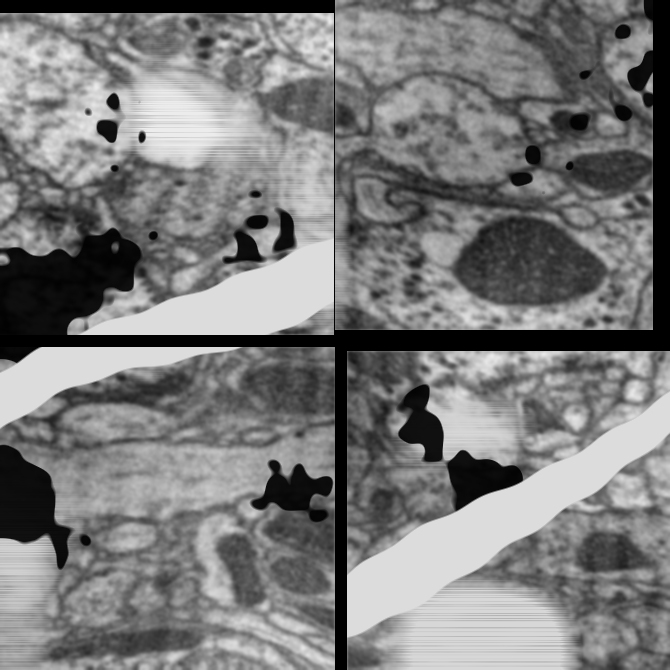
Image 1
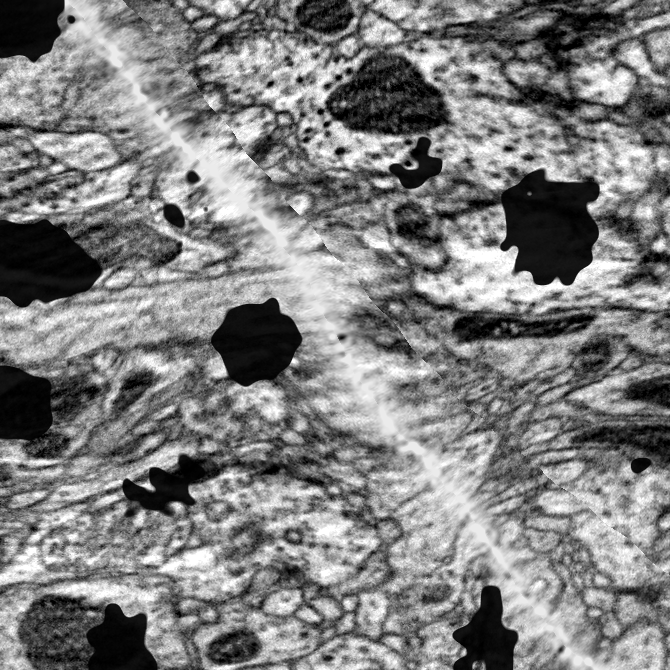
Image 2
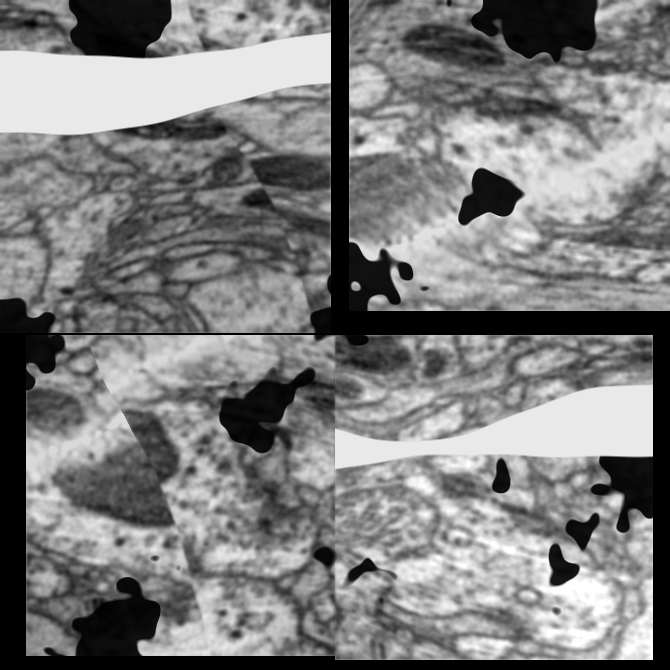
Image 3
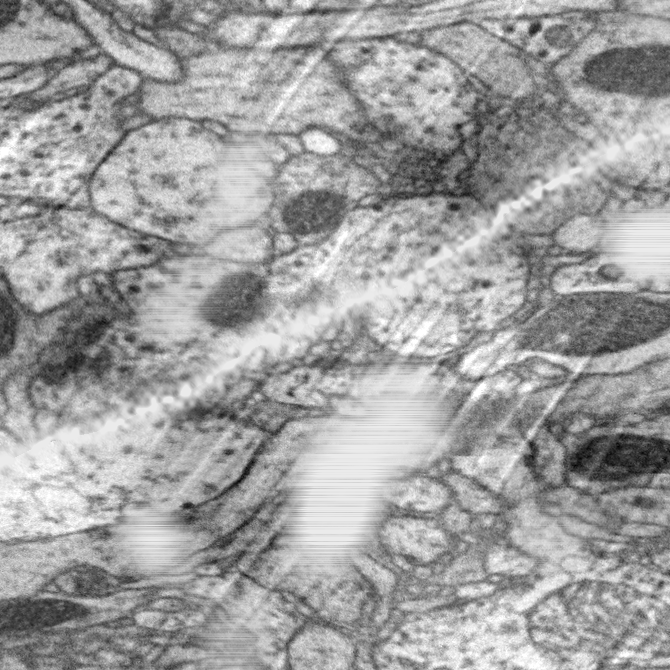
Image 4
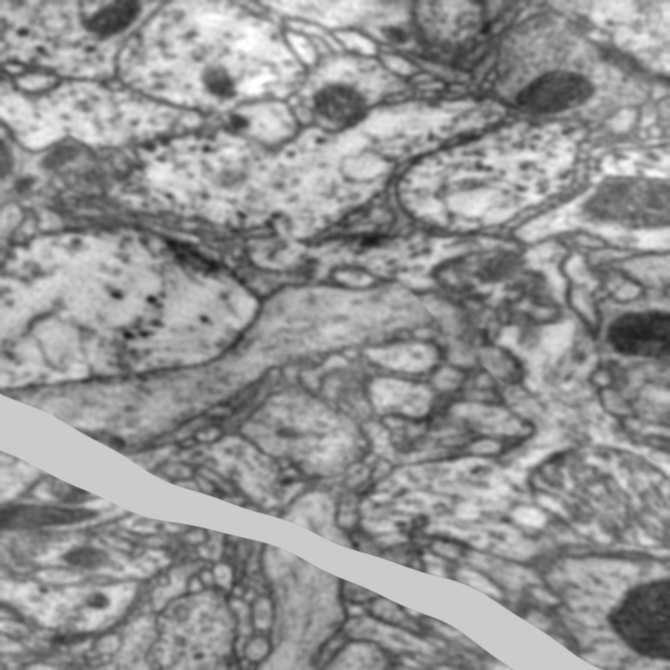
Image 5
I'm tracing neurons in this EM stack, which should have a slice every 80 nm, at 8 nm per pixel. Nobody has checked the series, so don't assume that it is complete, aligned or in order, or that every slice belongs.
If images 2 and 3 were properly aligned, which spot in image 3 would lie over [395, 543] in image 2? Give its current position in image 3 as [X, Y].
[641, 615]

